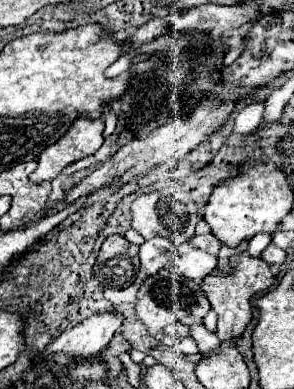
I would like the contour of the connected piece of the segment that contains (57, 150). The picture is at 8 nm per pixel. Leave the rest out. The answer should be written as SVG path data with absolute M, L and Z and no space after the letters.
M80 116L74 120L70 130L52 146L48 146L40 158L38 168L30 174L30 180L40 184L44 180L54 180L64 166L70 162L94 154L104 142L104 120L102 118L86 118Z

